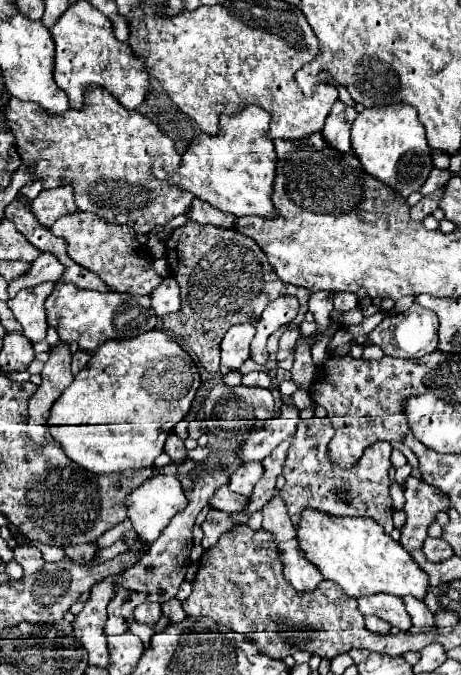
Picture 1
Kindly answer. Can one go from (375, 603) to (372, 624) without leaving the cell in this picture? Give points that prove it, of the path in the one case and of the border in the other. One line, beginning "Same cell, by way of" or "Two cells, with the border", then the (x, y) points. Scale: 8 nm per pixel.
Two cells, with the border (364, 616), (376, 615), (378, 618), (381, 618), (382, 620), (388, 622), (388, 624), (391, 627)

